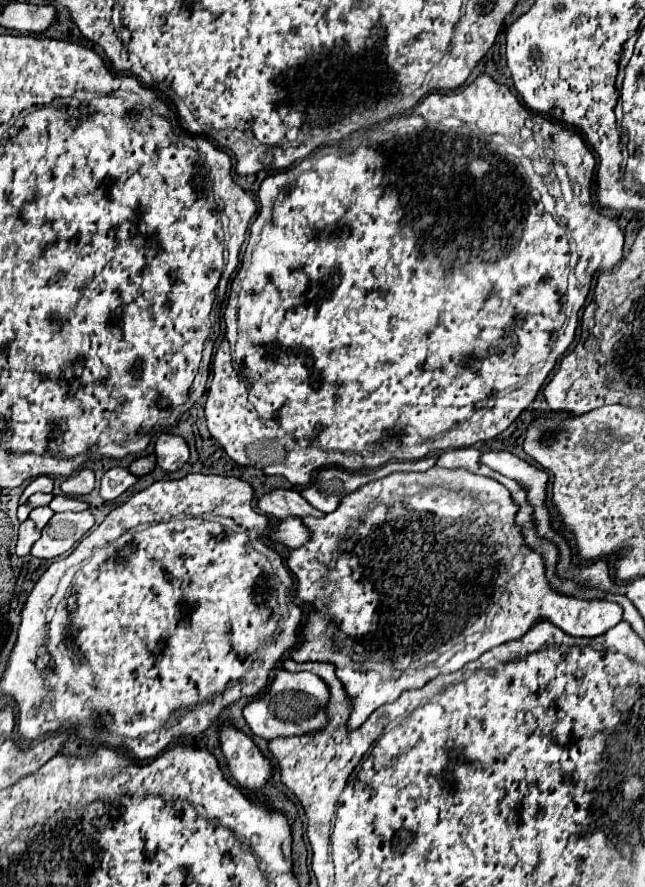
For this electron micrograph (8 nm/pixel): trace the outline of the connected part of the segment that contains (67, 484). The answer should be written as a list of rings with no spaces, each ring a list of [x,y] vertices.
[[[82,469],[74,475],[70,475],[64,483],[62,483],[62,493],[64,495],[74,495],[74,497],[82,497],[82,495],[88,495],[92,489],[94,489],[94,473],[90,469]]]

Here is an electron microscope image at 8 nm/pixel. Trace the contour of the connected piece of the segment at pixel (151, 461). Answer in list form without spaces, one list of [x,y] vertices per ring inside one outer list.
[[[146,455],[146,457],[136,459],[136,461],[130,465],[130,471],[132,471],[136,477],[142,477],[142,475],[152,473],[154,467],[156,467],[156,457],[154,457],[154,455]]]

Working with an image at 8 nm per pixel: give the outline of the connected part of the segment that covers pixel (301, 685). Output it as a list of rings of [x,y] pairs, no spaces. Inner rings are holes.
[[[280,669],[276,671],[270,687],[244,707],[244,717],[254,735],[270,741],[278,737],[306,735],[312,731],[326,729],[328,703],[330,703],[330,687],[326,681],[322,681],[314,673],[290,673]]]

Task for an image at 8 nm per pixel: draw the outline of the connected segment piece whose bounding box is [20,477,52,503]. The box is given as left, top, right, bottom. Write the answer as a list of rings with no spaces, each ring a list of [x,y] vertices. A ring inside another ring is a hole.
[[[36,477],[26,489],[24,489],[24,493],[22,493],[22,497],[20,497],[20,503],[26,503],[28,501],[28,497],[30,495],[34,495],[34,493],[52,493],[52,479],[50,477]]]

